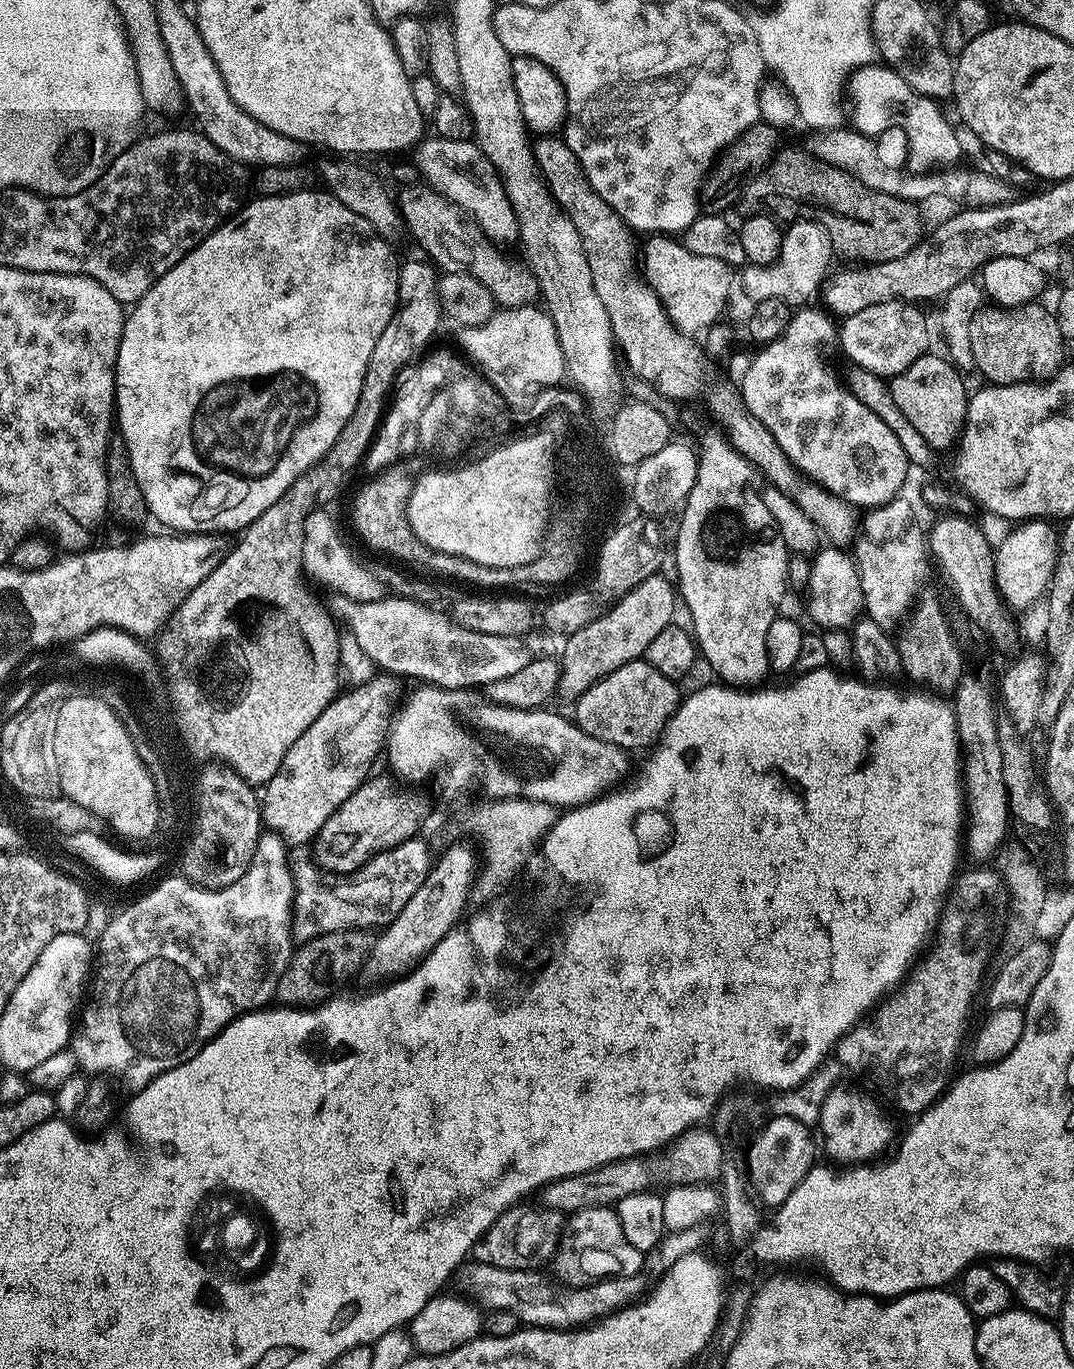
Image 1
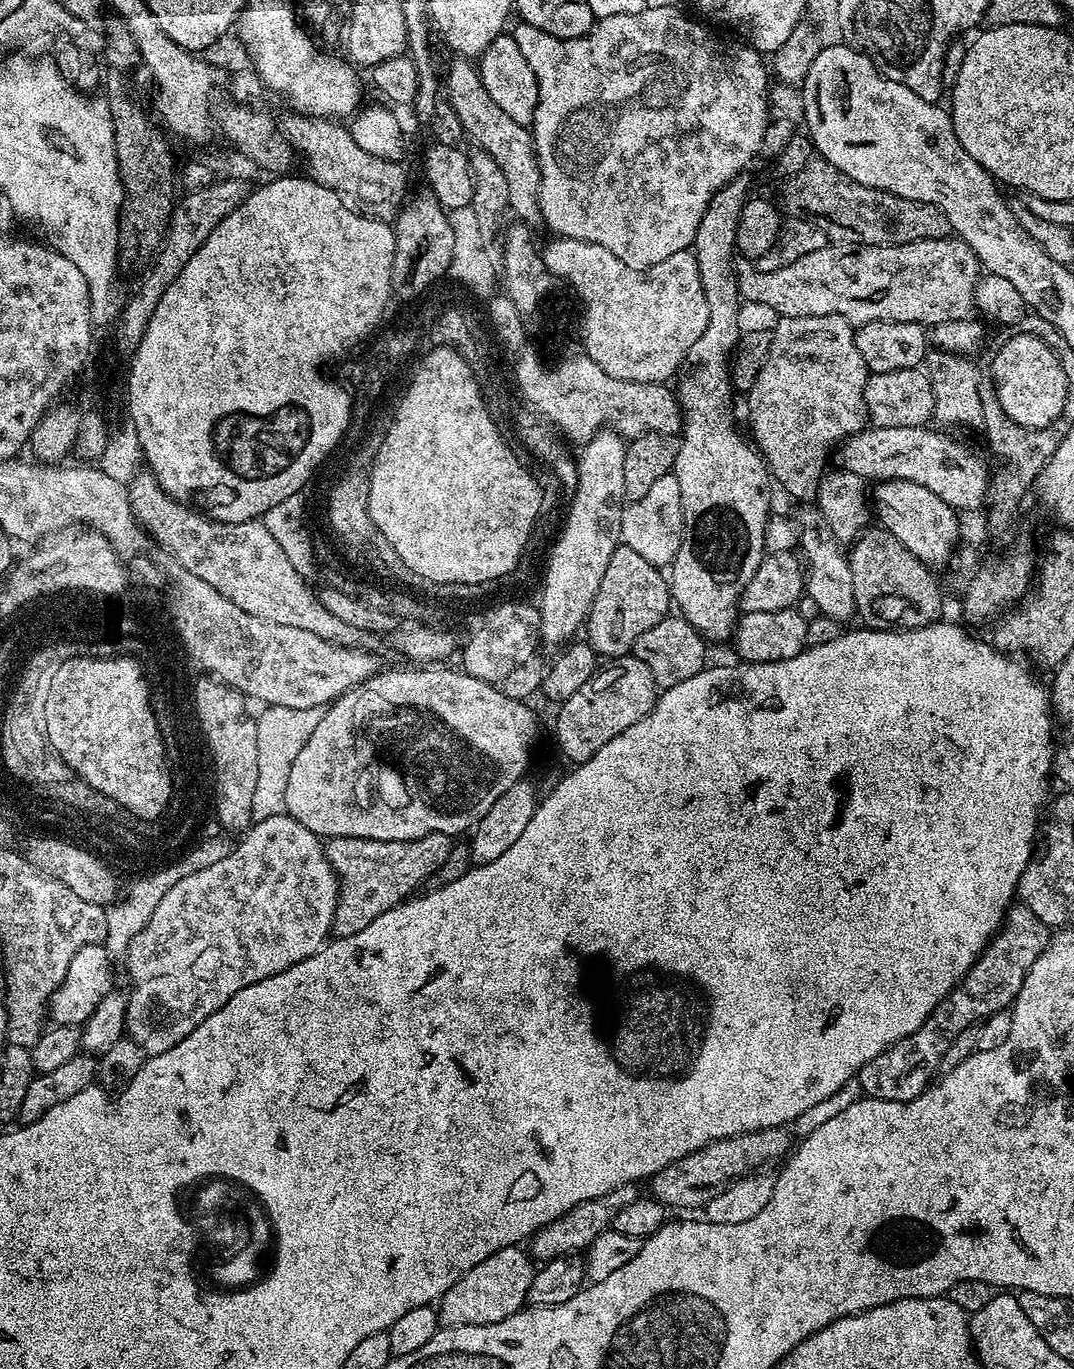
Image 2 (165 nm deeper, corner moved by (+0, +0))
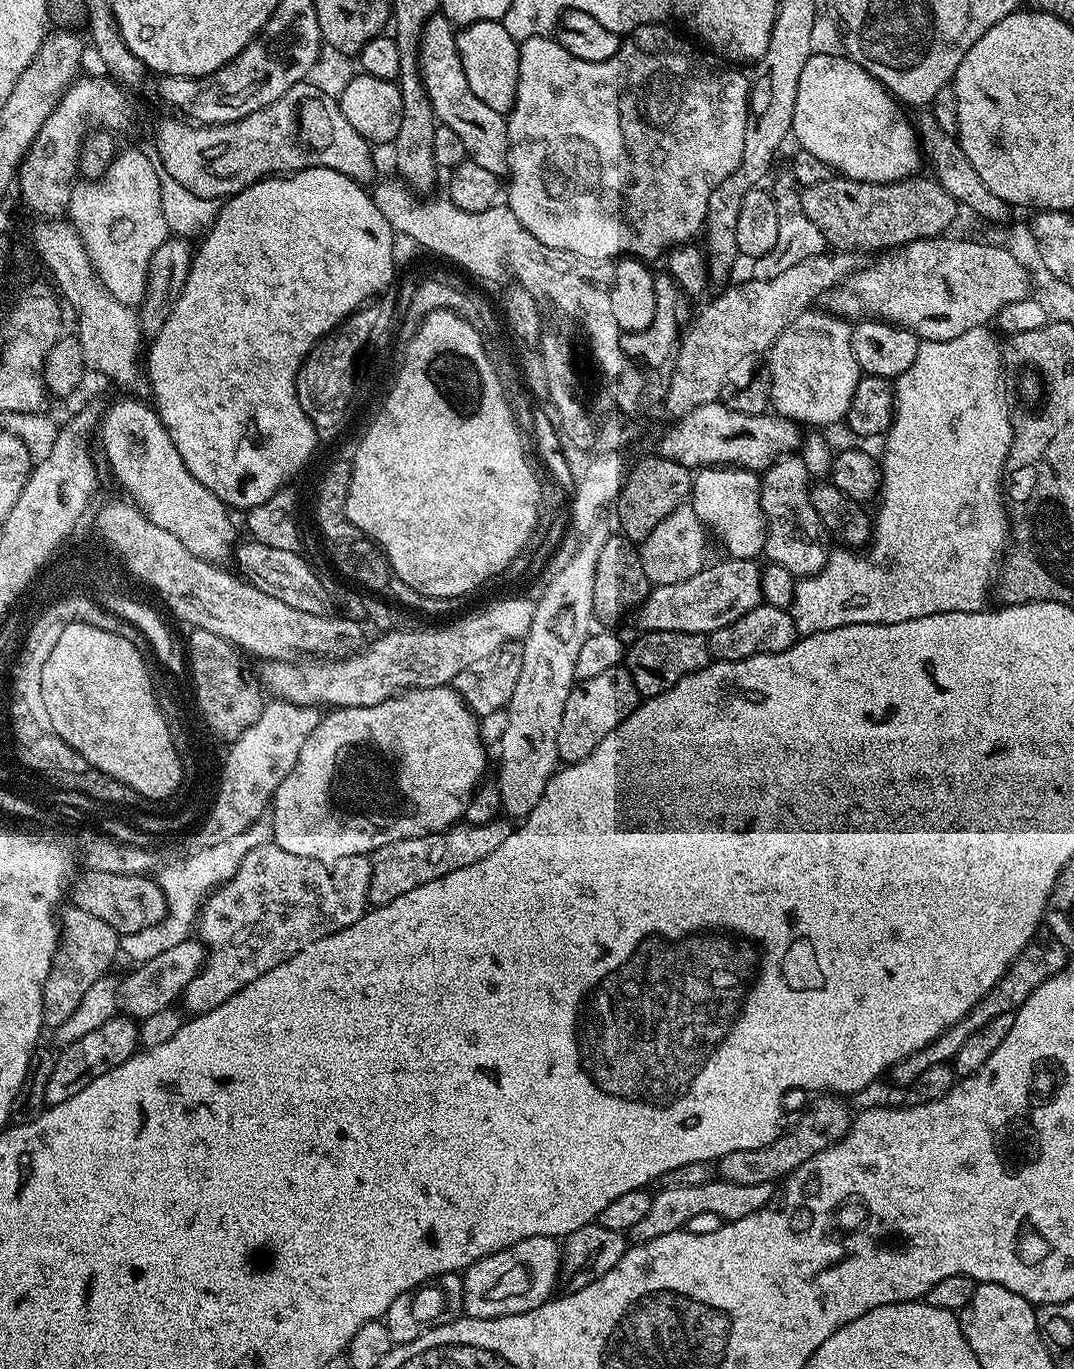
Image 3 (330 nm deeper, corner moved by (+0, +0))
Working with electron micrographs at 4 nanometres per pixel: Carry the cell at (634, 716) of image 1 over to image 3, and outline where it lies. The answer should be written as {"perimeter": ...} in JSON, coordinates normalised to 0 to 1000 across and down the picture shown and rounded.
{"perimeter":[[[584,487],[569,488],[554,495],[546,495],[534,500],[527,519],[523,519],[523,530],[520,530],[520,551],[526,559],[542,557],[555,547],[557,542],[568,536],[584,524],[598,509],[587,495]]]}

